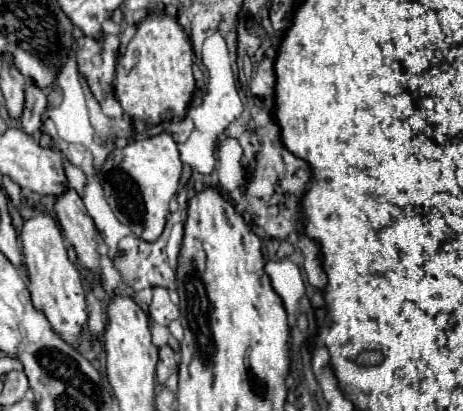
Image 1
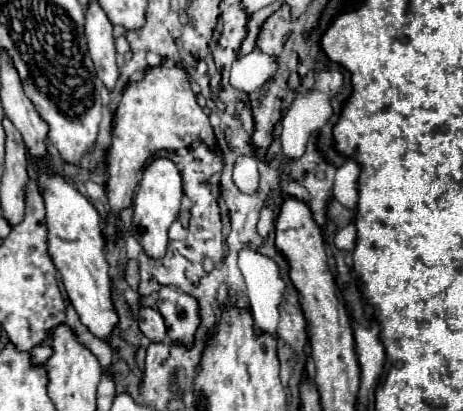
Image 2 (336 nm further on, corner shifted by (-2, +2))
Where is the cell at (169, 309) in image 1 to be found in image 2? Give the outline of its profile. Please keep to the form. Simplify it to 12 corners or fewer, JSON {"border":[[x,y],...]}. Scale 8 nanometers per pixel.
{"border":[[159,290],[157,310],[167,336],[189,346],[199,326],[199,306],[189,294]]}

